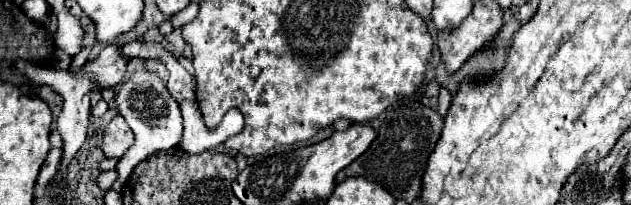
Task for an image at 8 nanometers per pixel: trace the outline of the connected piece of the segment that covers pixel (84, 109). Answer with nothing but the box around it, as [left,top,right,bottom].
[16,61,100,179]

